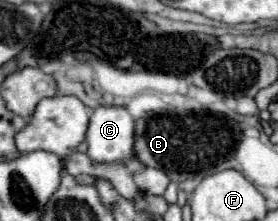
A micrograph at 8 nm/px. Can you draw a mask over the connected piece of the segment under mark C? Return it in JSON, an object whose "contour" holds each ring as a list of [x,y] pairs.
{"contour":[[[99,106],[93,110],[87,126],[87,136],[85,142],[89,144],[87,156],[95,162],[131,162],[133,160],[133,130],[135,130],[135,120],[123,106]]]}

